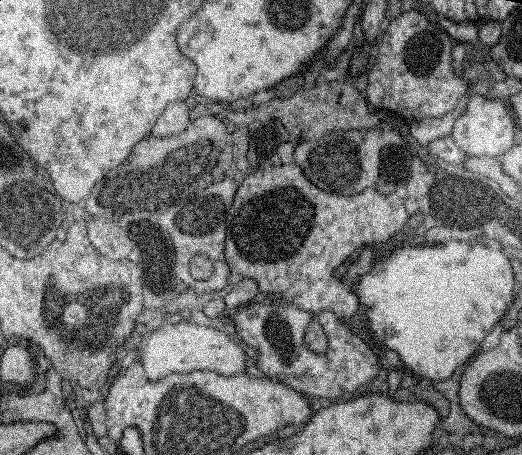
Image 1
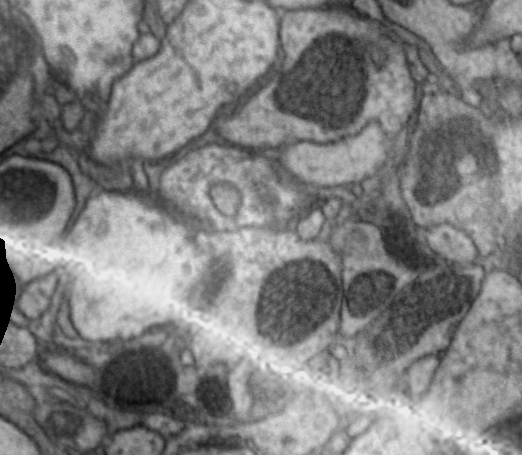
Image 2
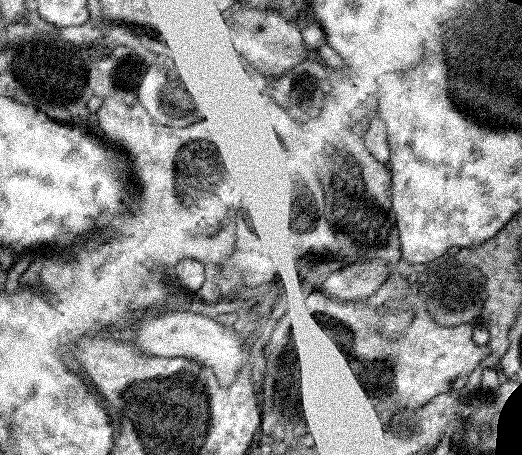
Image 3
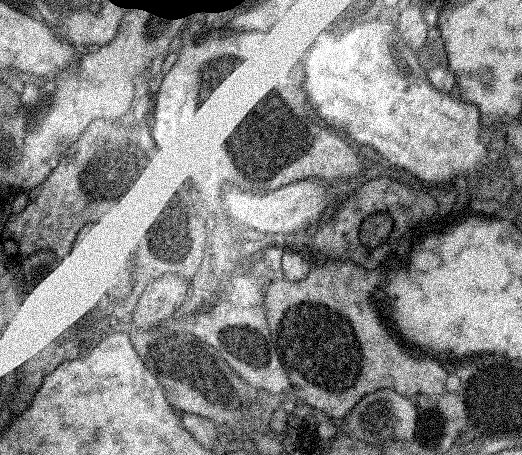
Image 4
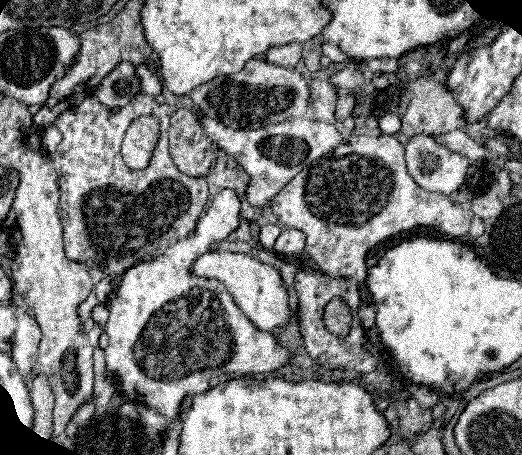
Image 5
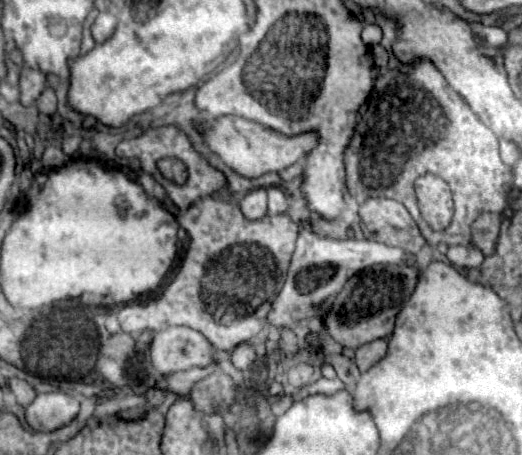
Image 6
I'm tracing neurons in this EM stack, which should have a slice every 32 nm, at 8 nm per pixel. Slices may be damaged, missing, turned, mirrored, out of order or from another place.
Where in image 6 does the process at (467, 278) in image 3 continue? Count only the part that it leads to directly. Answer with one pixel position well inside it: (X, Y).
(485, 231)

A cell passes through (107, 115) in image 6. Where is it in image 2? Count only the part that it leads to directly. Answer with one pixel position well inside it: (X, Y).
(218, 49)

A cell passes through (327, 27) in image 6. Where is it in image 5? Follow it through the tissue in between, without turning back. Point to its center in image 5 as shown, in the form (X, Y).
(170, 332)

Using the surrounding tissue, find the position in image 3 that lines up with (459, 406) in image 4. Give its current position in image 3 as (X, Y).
(94, 82)

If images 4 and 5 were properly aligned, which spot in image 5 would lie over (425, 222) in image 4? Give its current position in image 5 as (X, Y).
(375, 348)

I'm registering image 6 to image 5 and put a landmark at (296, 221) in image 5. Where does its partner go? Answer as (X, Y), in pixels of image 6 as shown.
(262, 226)

